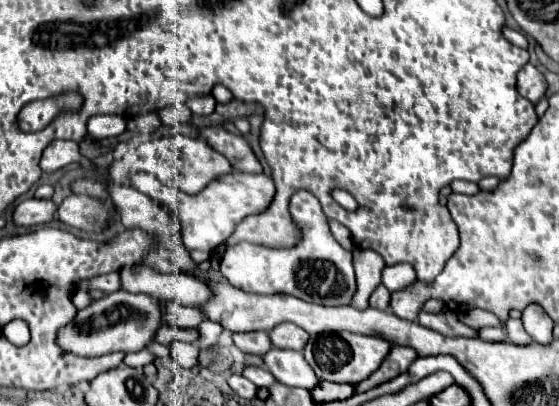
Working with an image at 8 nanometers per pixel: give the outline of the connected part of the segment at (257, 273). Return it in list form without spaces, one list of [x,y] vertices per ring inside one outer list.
[[[299,190],[291,198],[291,214],[303,228],[301,244],[289,250],[271,250],[249,242],[233,244],[225,250],[225,254],[219,260],[221,274],[227,276],[233,286],[245,292],[273,294],[273,290],[279,290],[281,294],[291,294],[305,302],[321,306],[349,306],[357,290],[353,258],[351,252],[341,248],[333,238],[323,218],[319,200],[307,190]]]

